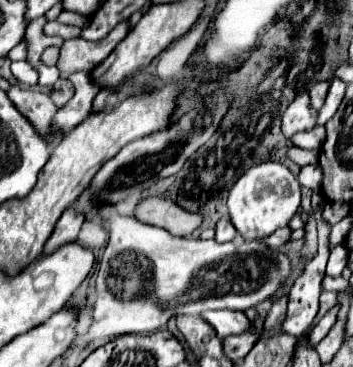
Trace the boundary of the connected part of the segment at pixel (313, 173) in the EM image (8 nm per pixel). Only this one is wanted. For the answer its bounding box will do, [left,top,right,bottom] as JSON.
[298,165,323,190]

